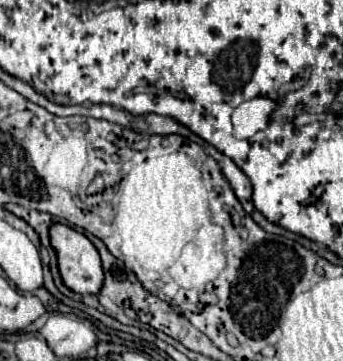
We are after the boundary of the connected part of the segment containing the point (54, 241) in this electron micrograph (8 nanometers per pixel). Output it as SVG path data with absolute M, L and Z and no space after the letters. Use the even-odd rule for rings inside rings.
M51 225L49 241L59 259L59 273L75 293L97 293L103 285L103 267L95 245L75 229L67 225Z

